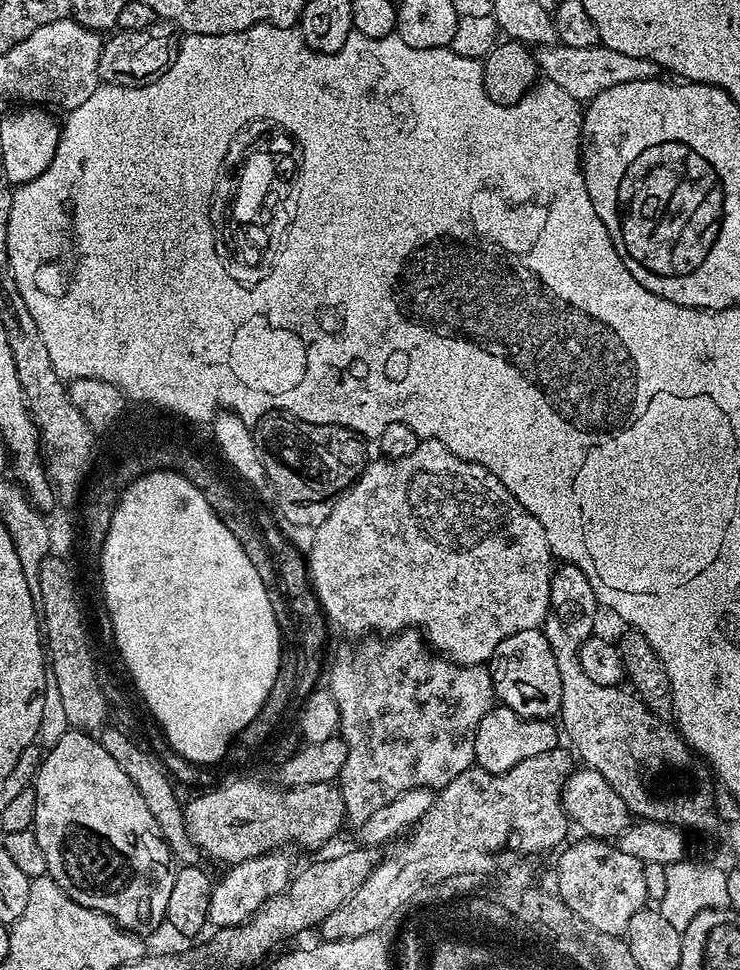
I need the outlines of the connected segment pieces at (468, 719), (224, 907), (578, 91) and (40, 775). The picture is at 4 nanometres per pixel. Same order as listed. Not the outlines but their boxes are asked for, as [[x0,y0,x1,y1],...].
[[330,630,494,826],[208,851,294,929],[535,42,662,102],[32,730,176,934]]

